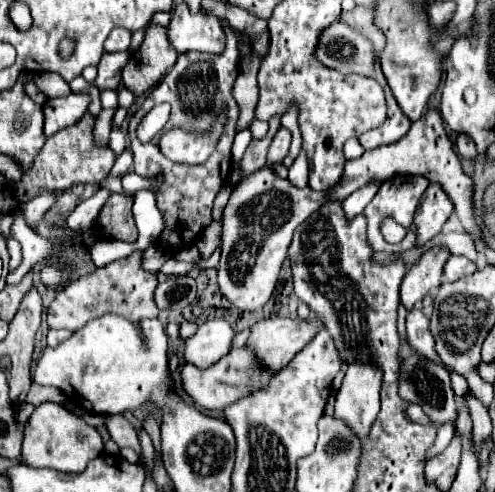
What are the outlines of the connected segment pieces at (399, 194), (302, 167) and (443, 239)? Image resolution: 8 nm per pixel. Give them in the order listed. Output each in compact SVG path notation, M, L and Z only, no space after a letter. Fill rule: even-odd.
M398 176L398 178L392 178L390 182L384 182L384 192L376 192L376 196L372 198L372 202L364 210L364 216L366 216L366 222L368 222L366 238L368 238L368 244L370 244L372 250L375 252L404 252L414 248L416 235L410 230L410 226L413 223L416 208L420 204L420 198L422 198L422 194L424 194L426 188L428 188L428 180L420 178L420 176ZM388 216L394 218L398 224L402 224L406 228L406 236L404 236L400 244L388 244L382 238L382 234L380 234L380 222L384 218L388 218Z
M301 149L298 156L296 162L292 164L292 168L288 170L288 180L290 180L294 186L302 188L302 186L308 184L308 160L304 149Z
M456 232L438 234L430 244L424 246L424 250L432 248L436 244L446 244L454 256L466 256L470 260L476 260L476 256L478 256L476 248L474 248L474 240L468 234L456 234Z

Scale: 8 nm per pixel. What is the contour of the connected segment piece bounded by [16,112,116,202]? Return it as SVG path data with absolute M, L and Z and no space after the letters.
M86 112L74 126L68 126L68 130L60 130L46 140L46 146L40 150L30 174L24 174L22 180L16 184L16 194L20 202L28 202L44 186L60 192L60 186L66 186L68 190L74 184L100 184L110 174L116 154L108 146L98 146L94 142L94 122L96 118Z

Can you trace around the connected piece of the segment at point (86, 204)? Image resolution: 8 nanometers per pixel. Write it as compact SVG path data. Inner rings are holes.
M100 188L94 196L90 196L84 202L80 202L76 206L76 210L68 218L68 228L72 228L74 232L88 232L94 226L98 214L100 214L100 208L110 198L110 194L112 194L110 190Z

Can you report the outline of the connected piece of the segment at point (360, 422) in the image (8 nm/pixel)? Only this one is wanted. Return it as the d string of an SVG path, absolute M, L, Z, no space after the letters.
M348 362L346 364L346 376L344 382L336 394L336 410L334 416L342 418L360 438L366 438L370 432L370 426L374 424L374 418L380 410L380 382L382 382L382 370L366 364L366 362Z

